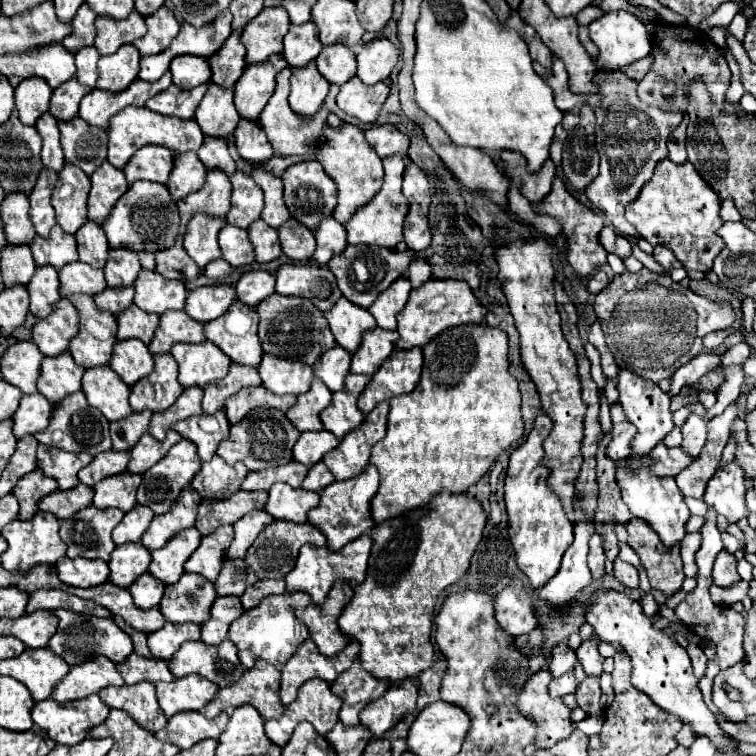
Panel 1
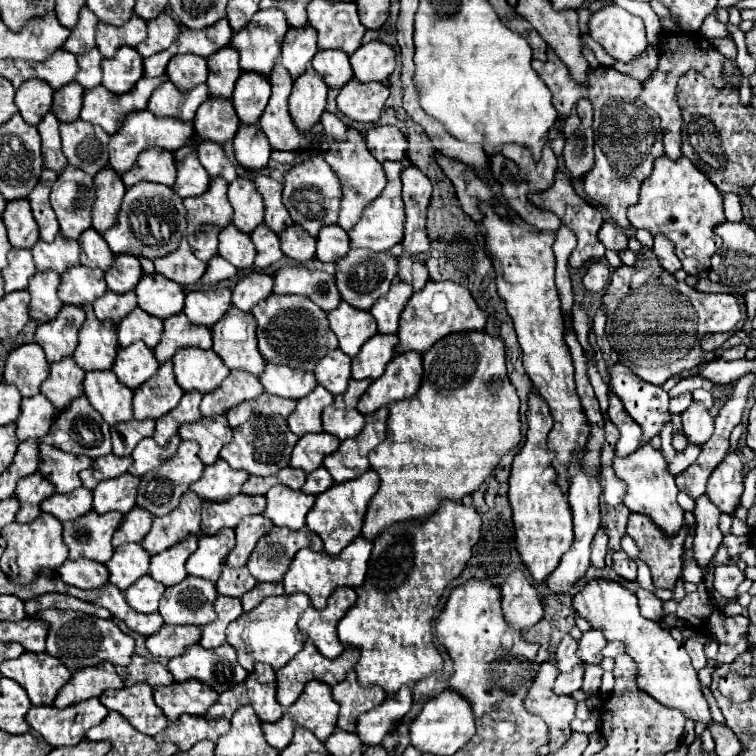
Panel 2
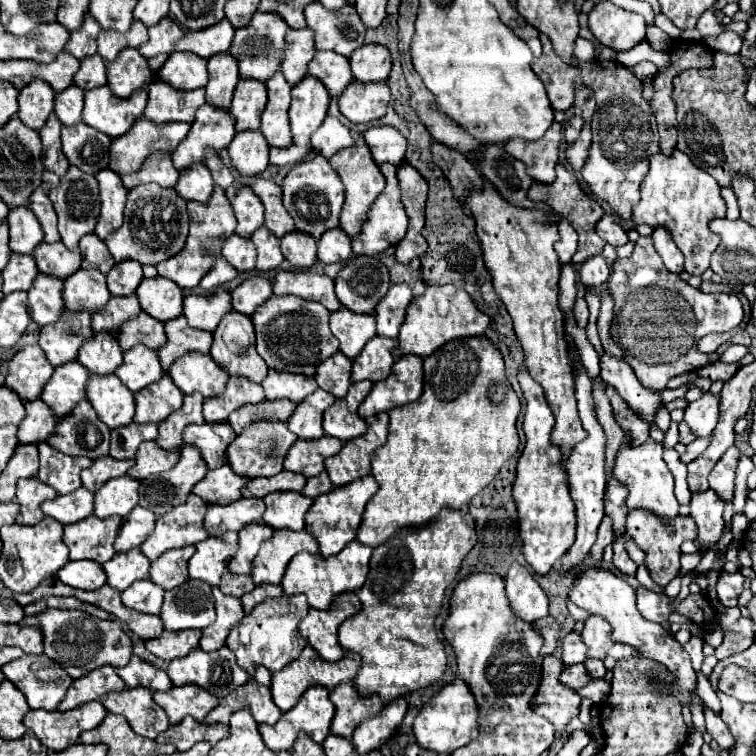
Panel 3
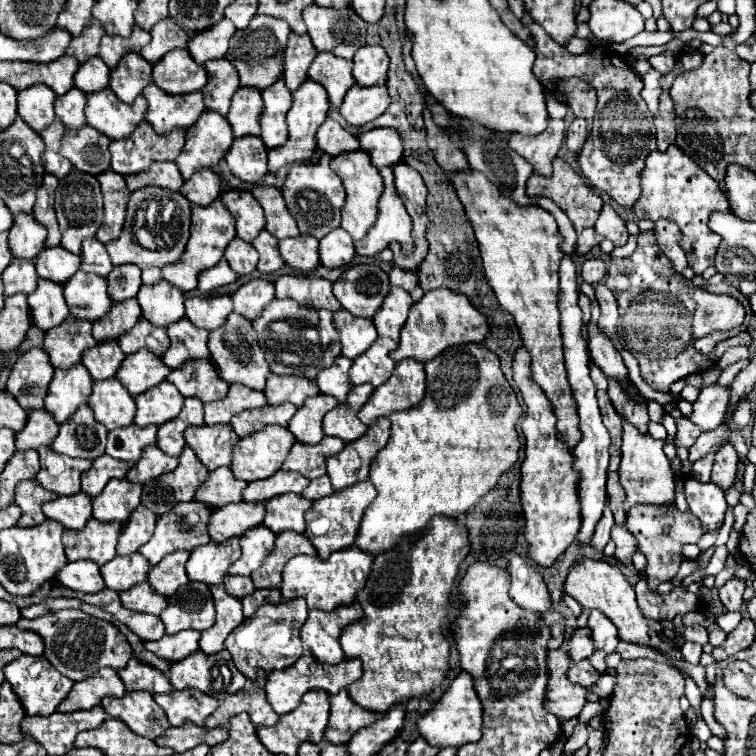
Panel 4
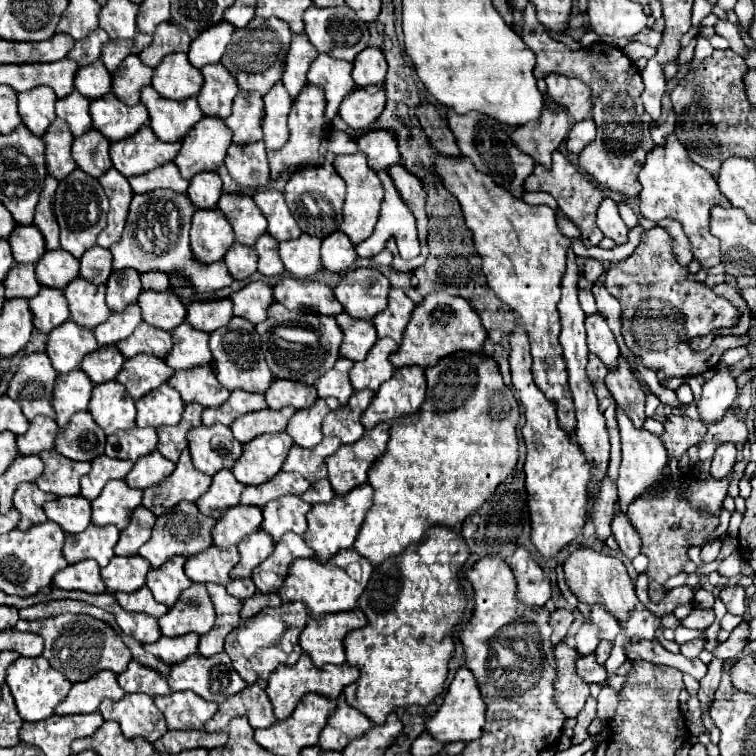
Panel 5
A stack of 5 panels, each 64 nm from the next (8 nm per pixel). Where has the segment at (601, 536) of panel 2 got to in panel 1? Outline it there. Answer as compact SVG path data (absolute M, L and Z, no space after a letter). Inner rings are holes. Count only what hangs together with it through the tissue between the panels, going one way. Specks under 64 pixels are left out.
M594 534L590 540L590 552L588 552L588 568L590 568L594 580L598 580L606 574L604 560L606 560L606 556L604 556L604 548L602 548L602 538L598 534Z

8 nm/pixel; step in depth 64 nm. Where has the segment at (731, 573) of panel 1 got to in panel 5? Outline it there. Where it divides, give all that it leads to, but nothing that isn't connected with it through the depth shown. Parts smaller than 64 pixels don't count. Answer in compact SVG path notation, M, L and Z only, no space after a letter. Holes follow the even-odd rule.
M734 584L734 586L726 586L720 592L720 600L724 602L724 606L728 608L730 614L738 614L742 616L746 612L746 596L744 596L744 588Z

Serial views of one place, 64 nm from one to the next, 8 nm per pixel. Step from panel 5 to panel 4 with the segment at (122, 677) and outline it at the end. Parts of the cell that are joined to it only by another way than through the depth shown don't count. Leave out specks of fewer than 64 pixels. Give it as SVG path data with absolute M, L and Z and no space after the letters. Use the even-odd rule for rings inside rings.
M130 658L130 662L118 672L118 676L122 678L128 692L130 690L146 690L150 694L172 692L172 686L170 686L168 678L160 670L140 662L138 658Z

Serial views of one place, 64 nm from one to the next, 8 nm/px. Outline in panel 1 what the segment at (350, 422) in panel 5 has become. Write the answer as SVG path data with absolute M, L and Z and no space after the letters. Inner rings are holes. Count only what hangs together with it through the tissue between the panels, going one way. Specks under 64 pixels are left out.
M348 374L348 380L344 380L344 388L340 392L334 392L332 404L320 412L320 420L328 432L342 438L350 430L362 424L364 414L358 410L356 400L370 382L370 376L356 376Z

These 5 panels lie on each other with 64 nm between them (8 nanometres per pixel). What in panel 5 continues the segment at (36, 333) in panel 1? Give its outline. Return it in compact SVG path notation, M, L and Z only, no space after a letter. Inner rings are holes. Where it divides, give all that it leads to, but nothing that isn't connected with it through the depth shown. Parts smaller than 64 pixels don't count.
M66 320L48 334L46 354L60 374L68 374L70 370L80 368L82 358L94 350L98 350L94 332L84 332L84 328L76 328L72 320Z

